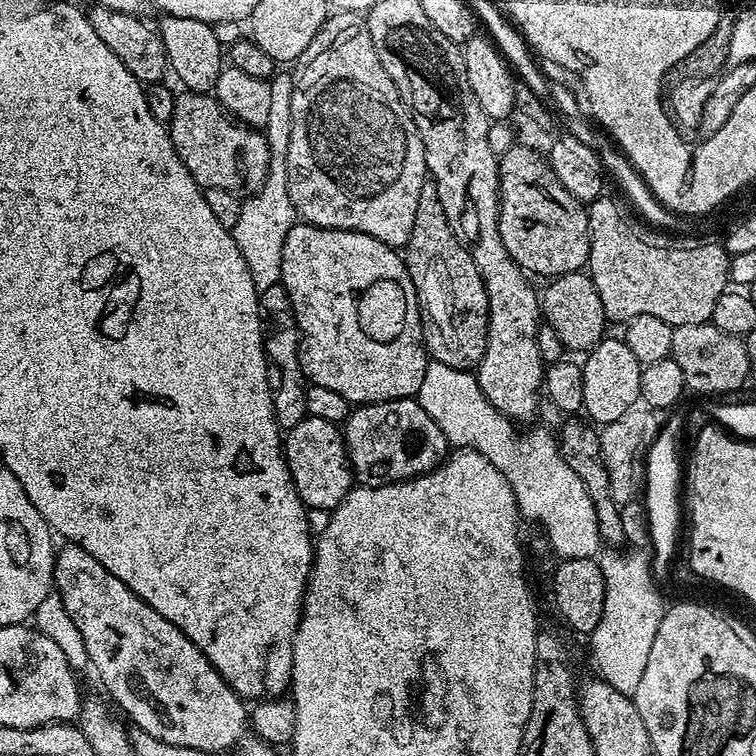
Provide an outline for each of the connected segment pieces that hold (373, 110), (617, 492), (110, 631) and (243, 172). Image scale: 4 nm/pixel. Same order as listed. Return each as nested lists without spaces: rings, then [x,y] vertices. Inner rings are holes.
[[[337,11],[329,15],[322,30],[318,30],[314,42],[310,42],[310,46],[300,56],[295,68],[293,102],[290,103],[293,126],[290,129],[286,162],[288,163],[290,202],[296,208],[297,217],[303,223],[313,224],[319,228],[341,228],[351,232],[370,234],[370,238],[378,238],[378,242],[388,244],[391,248],[403,249],[413,229],[414,212],[418,207],[418,198],[426,181],[428,167],[424,161],[424,143],[418,134],[416,123],[412,120],[412,112],[398,94],[398,86],[394,86],[394,78],[390,78],[382,62],[378,62],[378,50],[374,50],[374,38],[370,38],[367,19],[358,12]]]
[[[647,406],[631,408],[618,422],[610,422],[599,429],[602,458],[610,474],[610,490],[618,505],[637,499],[645,491],[648,478],[648,455],[650,446],[660,433],[661,417]]]
[[[65,543],[56,554],[52,583],[55,595],[60,596],[66,606],[66,614],[74,618],[74,626],[78,626],[82,633],[89,665],[93,669],[96,667],[105,690],[112,695],[111,703],[129,721],[132,719],[135,727],[162,742],[194,747],[207,754],[224,752],[250,736],[249,705],[221,678],[218,670],[214,670],[202,650],[198,650],[194,642],[190,642],[190,638],[186,638],[186,634],[174,626],[174,622],[166,622],[166,618],[162,618],[154,606],[142,602],[142,598],[131,592],[126,582],[110,574],[102,562],[86,554],[86,550],[76,544]]]
[[[181,91],[176,96],[176,105],[167,129],[172,135],[172,145],[178,158],[182,158],[186,170],[190,170],[190,174],[201,188],[217,187],[235,194],[251,194],[259,191],[266,182],[271,154],[265,133],[241,124],[239,120],[229,116],[221,109],[215,95]]]

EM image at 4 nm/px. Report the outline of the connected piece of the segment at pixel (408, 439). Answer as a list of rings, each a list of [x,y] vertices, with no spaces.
[[[416,398],[353,407],[342,431],[355,483],[366,488],[399,484],[402,480],[423,476],[425,472],[440,467],[450,452],[446,434],[442,434],[438,422],[422,410]]]

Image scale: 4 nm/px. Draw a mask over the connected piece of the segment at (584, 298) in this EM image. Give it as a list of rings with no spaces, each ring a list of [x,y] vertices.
[[[587,271],[567,272],[547,281],[548,289],[540,296],[542,320],[547,327],[558,334],[565,349],[569,353],[587,354],[600,345],[605,339],[604,327],[610,324],[608,316],[602,310],[602,298],[598,298],[598,290],[594,286]]]

